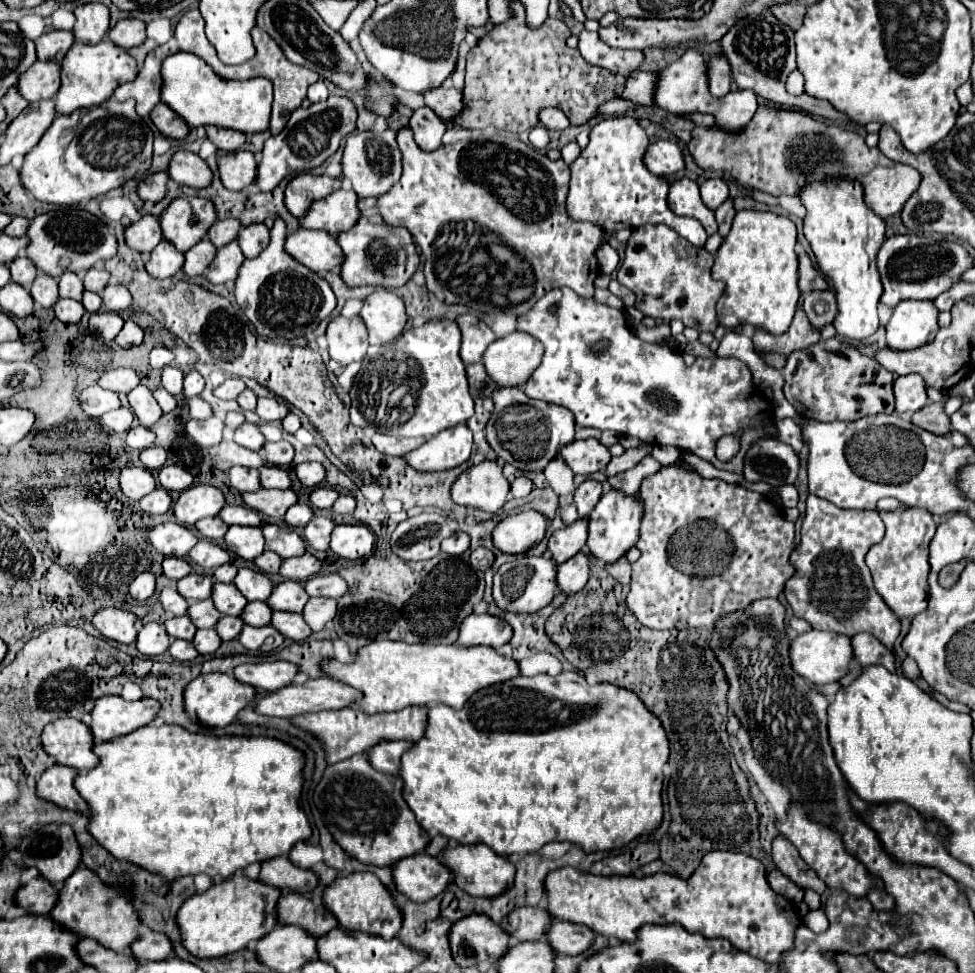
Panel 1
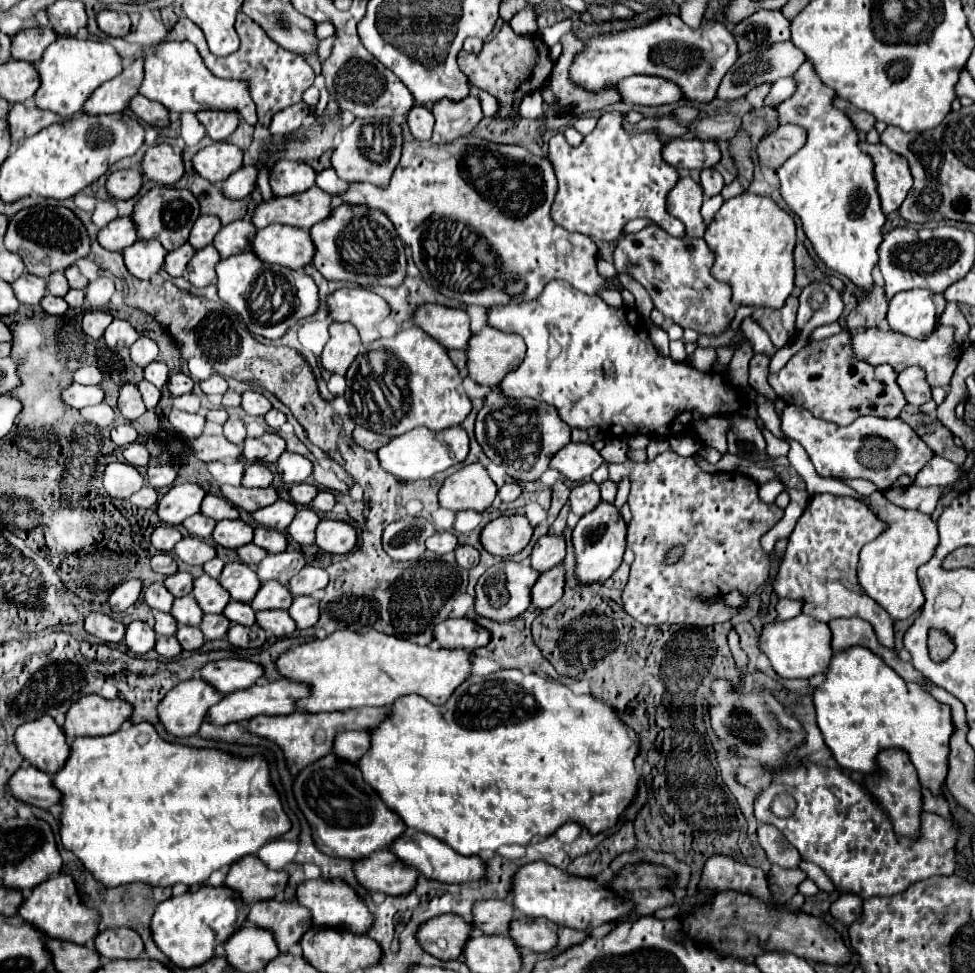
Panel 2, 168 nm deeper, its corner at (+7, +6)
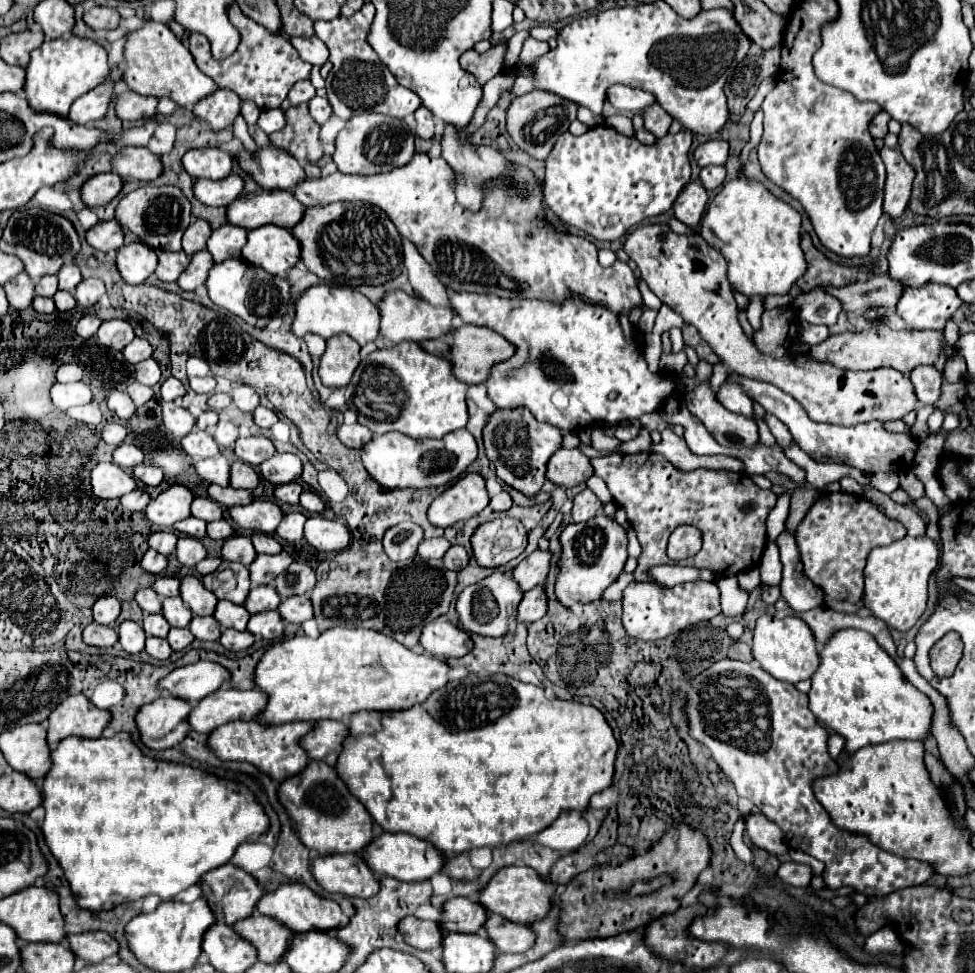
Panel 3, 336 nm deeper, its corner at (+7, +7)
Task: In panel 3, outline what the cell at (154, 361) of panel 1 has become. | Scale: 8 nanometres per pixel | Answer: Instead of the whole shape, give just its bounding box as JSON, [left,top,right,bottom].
[124,337,152,363]

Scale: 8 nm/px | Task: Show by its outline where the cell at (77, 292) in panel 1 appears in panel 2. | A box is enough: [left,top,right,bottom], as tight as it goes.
[48,272,70,296]

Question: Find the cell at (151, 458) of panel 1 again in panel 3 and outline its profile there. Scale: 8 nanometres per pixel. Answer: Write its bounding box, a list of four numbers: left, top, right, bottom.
[114,445,144,469]

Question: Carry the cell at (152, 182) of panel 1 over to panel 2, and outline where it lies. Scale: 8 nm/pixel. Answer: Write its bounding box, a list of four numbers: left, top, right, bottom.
[106,168,142,200]

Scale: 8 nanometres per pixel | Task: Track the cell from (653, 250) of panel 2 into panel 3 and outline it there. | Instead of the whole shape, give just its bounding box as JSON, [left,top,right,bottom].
[622,223,918,425]

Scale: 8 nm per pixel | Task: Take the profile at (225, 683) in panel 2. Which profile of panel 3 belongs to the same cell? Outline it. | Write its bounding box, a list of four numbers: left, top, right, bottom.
[160,661,226,703]

